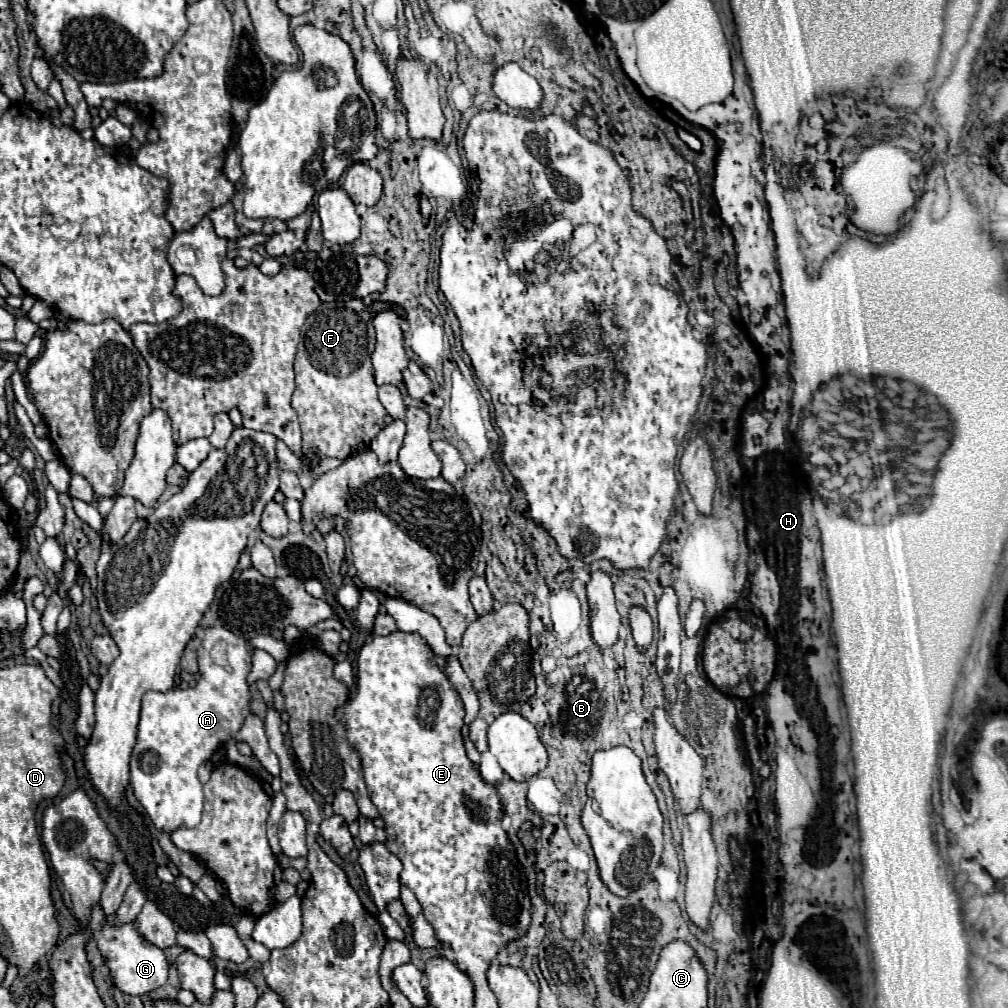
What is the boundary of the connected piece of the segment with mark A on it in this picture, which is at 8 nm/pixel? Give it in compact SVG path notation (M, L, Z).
M212 626L204 630L202 646L198 648L198 666L200 680L192 688L172 688L168 692L146 692L142 698L142 712L138 724L138 740L130 760L130 784L134 788L134 796L148 812L152 824L166 834L172 834L178 828L194 828L200 824L202 816L202 784L196 776L200 764L210 760L214 750L228 742L244 724L244 720L252 714L250 702L250 686L248 674L252 668L250 652L246 648L246 640L232 634L222 626Z

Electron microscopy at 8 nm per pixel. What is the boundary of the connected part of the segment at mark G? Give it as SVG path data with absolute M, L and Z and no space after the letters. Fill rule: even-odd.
M110 916L106 920L104 928L94 932L94 940L96 940L108 968L114 974L114 984L124 994L144 996L144 994L150 994L150 992L154 992L166 984L168 960L166 960L164 952L158 946L144 942L132 924L124 924L120 928L114 928L114 916Z

